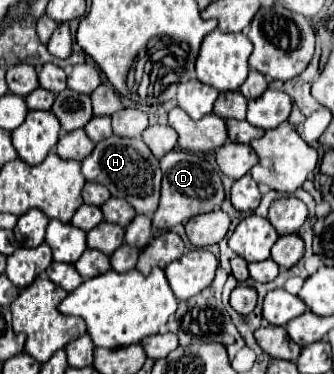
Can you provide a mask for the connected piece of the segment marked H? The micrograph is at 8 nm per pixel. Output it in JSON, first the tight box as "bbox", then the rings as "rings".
{"bbox":[81,135,161,215],"rings":[[[111,135],[99,141],[89,157],[83,159],[81,171],[87,181],[103,183],[113,197],[125,199],[137,213],[151,215],[159,205],[159,189],[161,189],[161,169],[159,159],[151,155],[149,147],[143,139],[125,139]]]}

